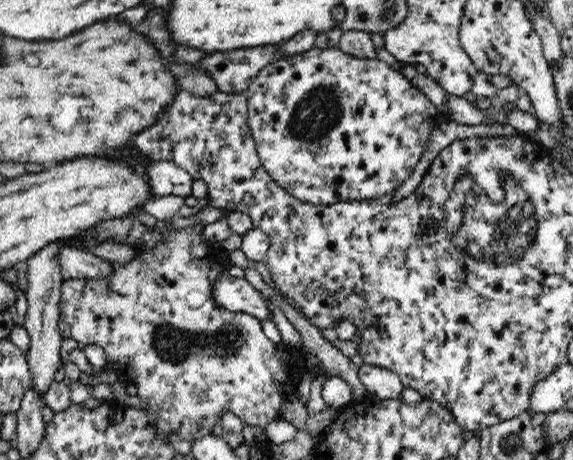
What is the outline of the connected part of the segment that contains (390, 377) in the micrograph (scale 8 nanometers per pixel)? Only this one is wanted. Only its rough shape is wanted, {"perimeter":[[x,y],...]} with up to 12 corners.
{"perimeter":[[354,359],[367,391],[381,399],[401,398],[404,387],[389,369]]}

